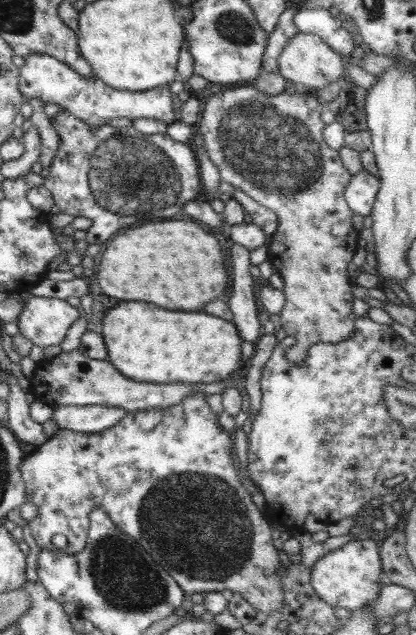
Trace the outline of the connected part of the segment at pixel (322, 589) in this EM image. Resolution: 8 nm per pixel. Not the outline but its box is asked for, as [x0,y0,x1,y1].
[310,539,386,611]

